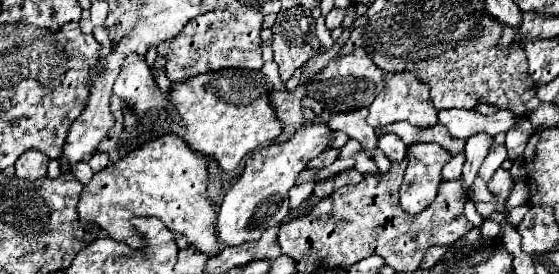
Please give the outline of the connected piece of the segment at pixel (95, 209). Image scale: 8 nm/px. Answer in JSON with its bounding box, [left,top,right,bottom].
[78,135,216,255]

